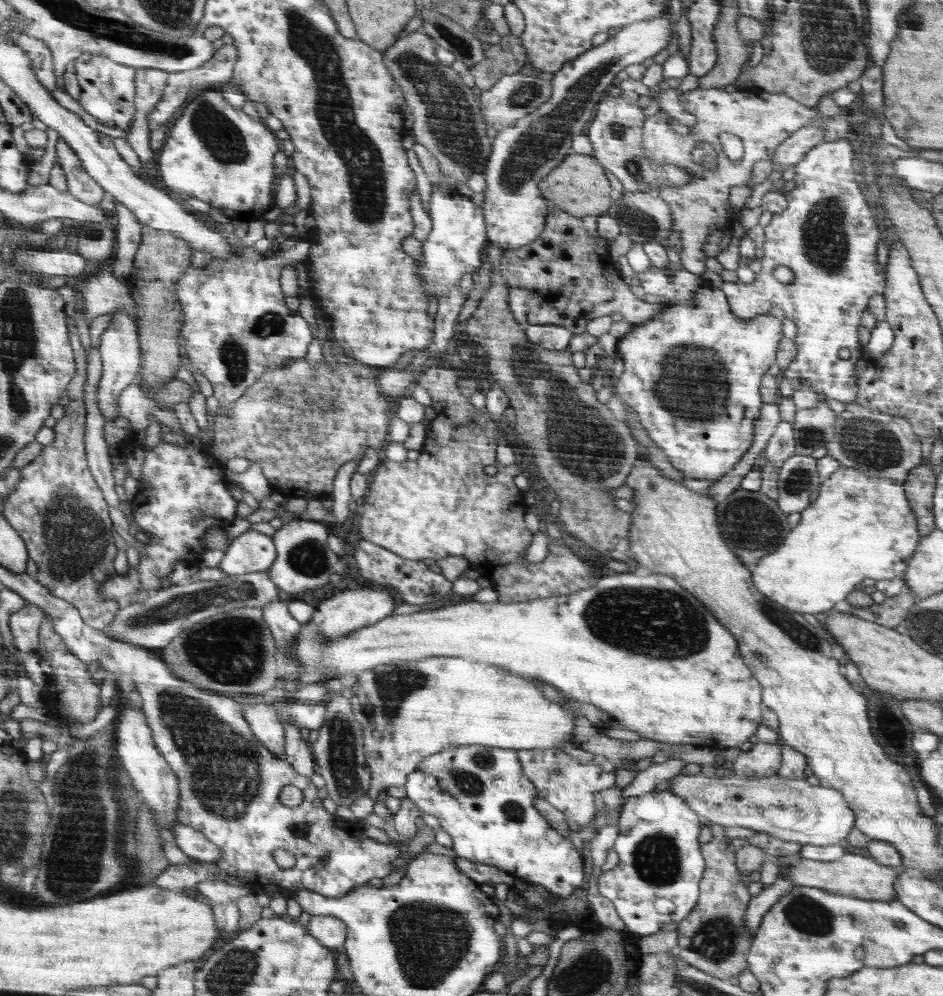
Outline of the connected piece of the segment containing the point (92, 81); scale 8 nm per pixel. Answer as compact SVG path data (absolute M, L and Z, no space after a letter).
M90 52L82 54L75 65L82 88L80 103L83 108L104 125L130 131L137 115L139 69Z

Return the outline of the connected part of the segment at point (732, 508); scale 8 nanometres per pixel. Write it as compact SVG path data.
M738 489L722 499L716 505L718 523L721 524L722 538L729 544L730 550L738 554L742 562L750 565L758 563L762 557L773 553L790 532L786 524L786 513L777 505L777 501L758 491Z

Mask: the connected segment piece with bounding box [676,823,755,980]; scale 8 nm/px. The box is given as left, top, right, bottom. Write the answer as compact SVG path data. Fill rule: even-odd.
M706 824L712 833L712 840L703 844L702 855L706 860L705 877L701 879L701 898L685 920L677 926L676 950L688 964L710 973L719 979L738 977L749 968L746 954L751 950L754 933L746 927L746 908L752 896L742 882L742 872L736 861L737 852L725 838L725 827Z

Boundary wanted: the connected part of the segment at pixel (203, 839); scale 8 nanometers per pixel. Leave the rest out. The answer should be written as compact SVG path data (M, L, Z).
M180 822L173 830L176 845L194 860L218 863L226 857L224 850L212 842L206 834Z

